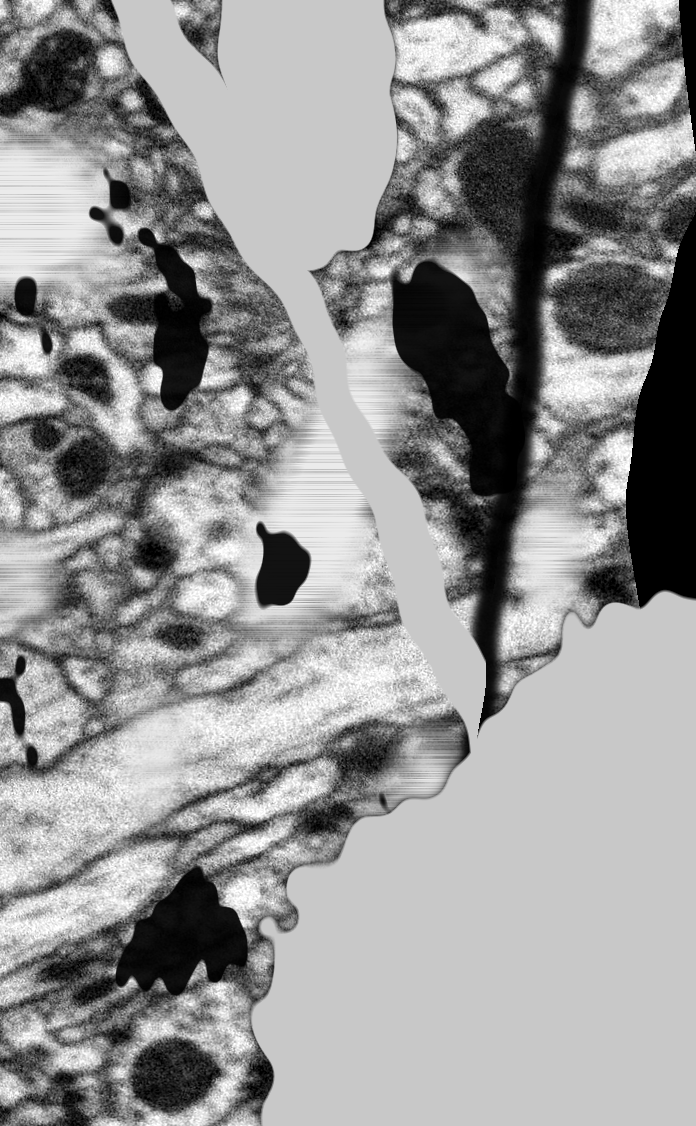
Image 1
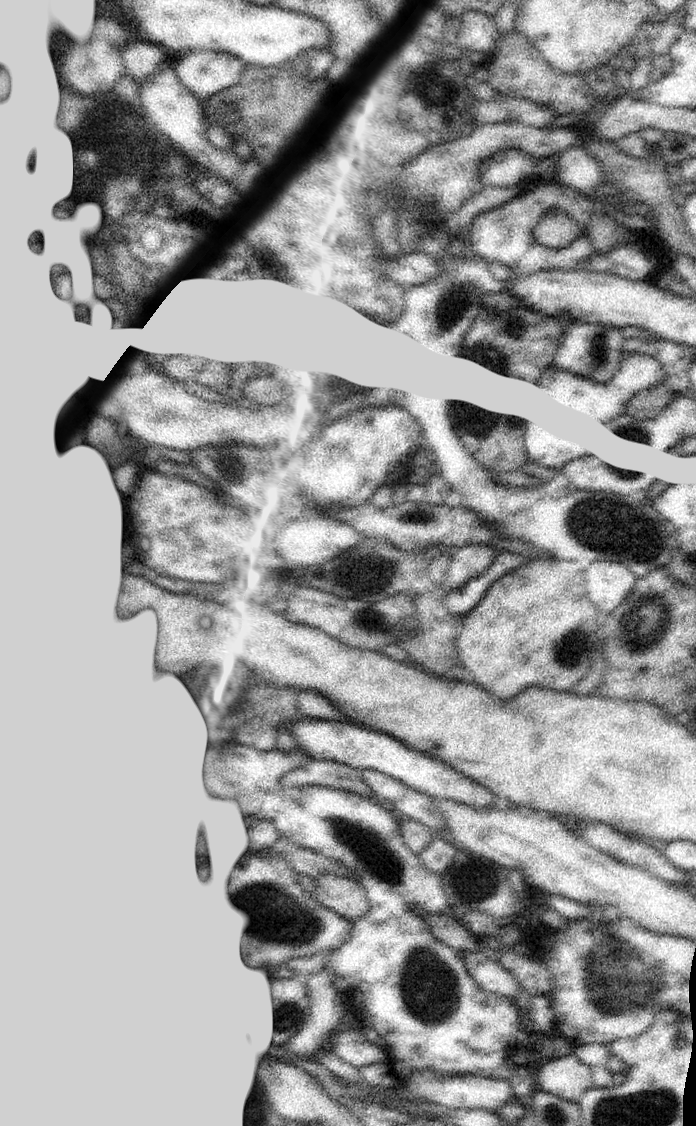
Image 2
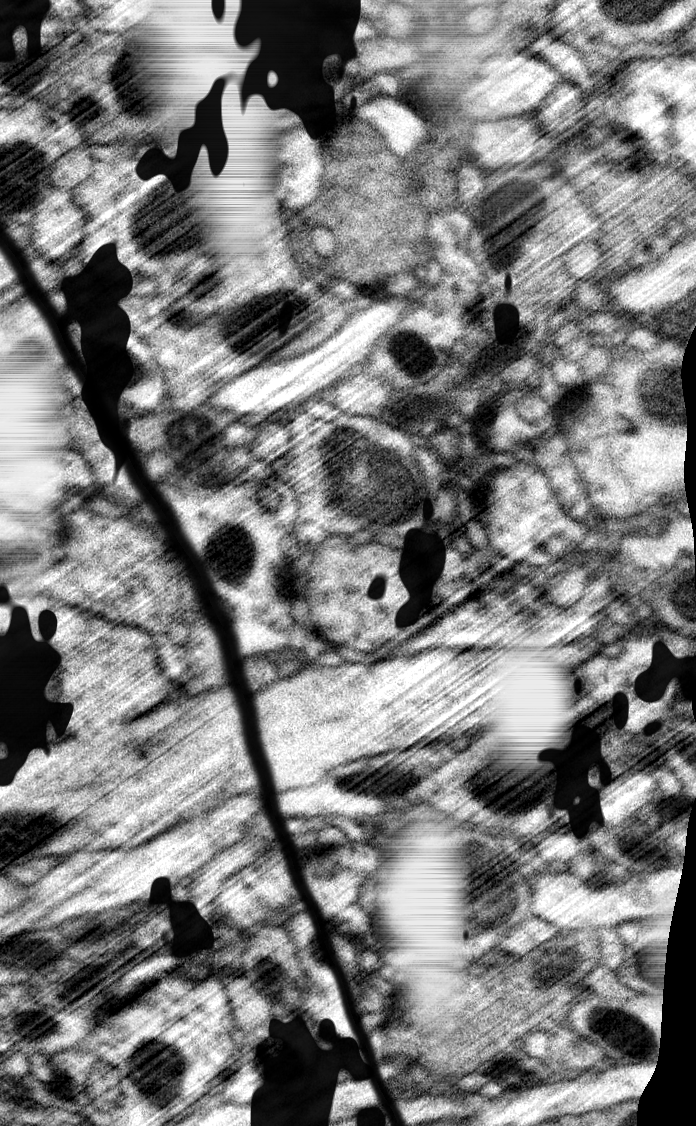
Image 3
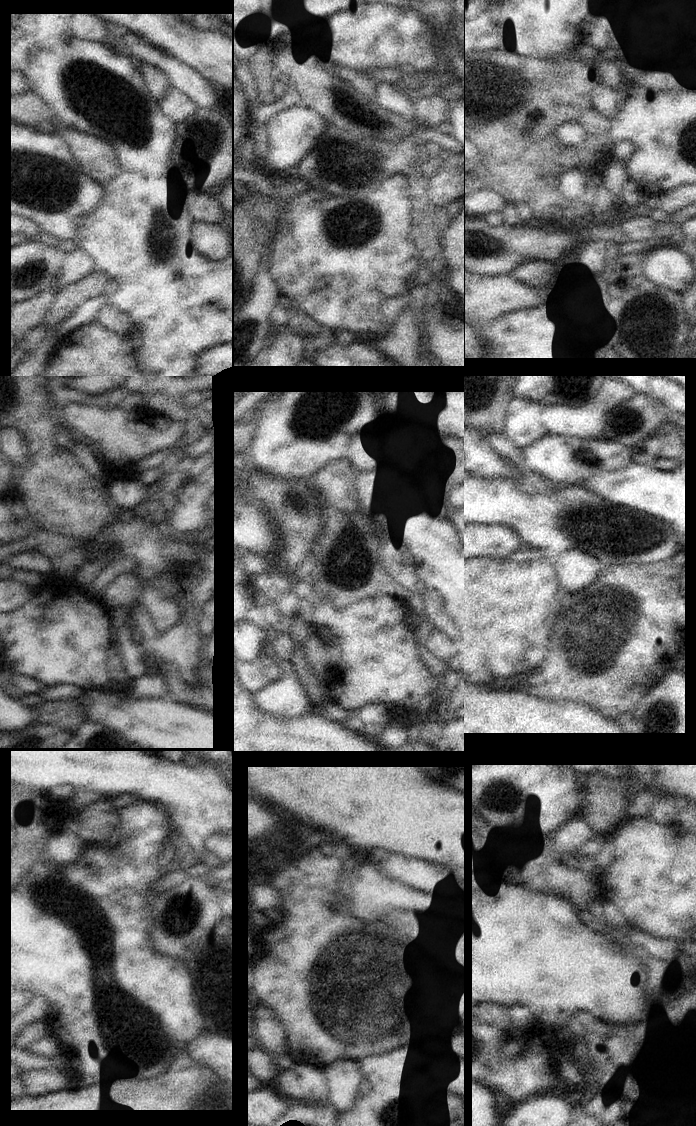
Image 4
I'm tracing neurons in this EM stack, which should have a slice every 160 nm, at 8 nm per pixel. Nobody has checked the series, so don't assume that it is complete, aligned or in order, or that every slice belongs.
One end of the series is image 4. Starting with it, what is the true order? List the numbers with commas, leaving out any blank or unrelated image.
4, 2, 1, 3

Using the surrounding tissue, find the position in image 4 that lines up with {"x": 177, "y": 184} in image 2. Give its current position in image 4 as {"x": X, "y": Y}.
{"x": 378, "y": 551}

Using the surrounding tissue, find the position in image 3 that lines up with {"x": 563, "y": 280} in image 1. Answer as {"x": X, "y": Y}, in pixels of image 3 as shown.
{"x": 632, "y": 367}

